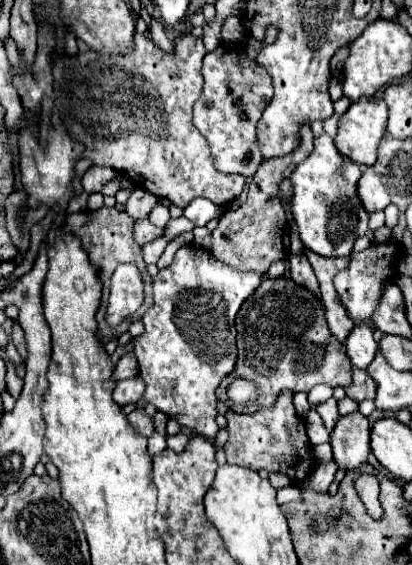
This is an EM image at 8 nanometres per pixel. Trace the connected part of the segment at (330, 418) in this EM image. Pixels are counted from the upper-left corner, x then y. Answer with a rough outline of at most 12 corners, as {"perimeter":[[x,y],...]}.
{"perimeter":[[329,398],[317,406],[327,432],[335,428],[337,400]]}

